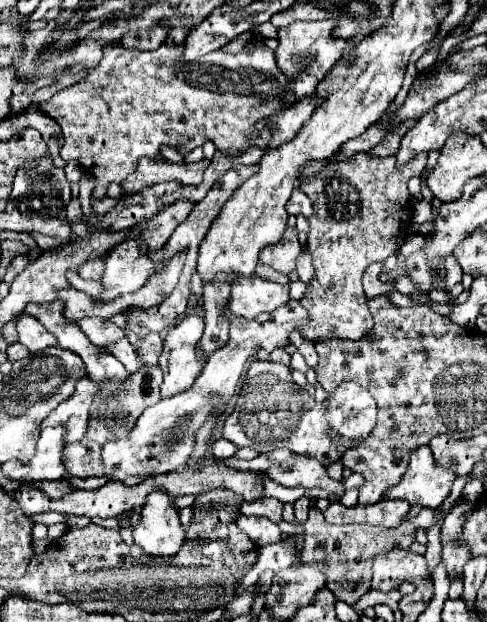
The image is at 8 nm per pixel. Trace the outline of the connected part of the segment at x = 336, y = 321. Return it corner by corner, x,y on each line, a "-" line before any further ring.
357,153
357,157
349,161
329,161
325,169
333,169
333,175
319,173
299,185
315,205
315,213
309,217
311,231
307,239
315,277
307,283
307,291
301,299
309,319
295,327
303,339
315,343
330,338
358,341
372,328
373,318
365,306
367,299
361,275
367,265
385,261
403,245
407,227
411,225
411,195
407,181
413,175
421,175
425,163
427,155
419,153
413,161
395,169
395,157
369,157
367,153

